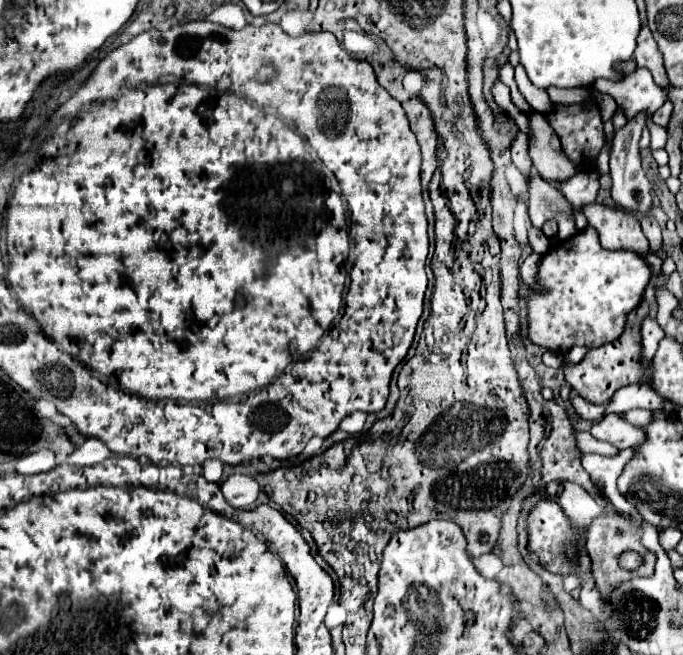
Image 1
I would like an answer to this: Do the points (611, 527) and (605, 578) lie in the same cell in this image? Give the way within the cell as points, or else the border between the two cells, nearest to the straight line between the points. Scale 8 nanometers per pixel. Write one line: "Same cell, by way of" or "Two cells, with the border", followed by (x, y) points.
Same cell, by way of (608, 553)

